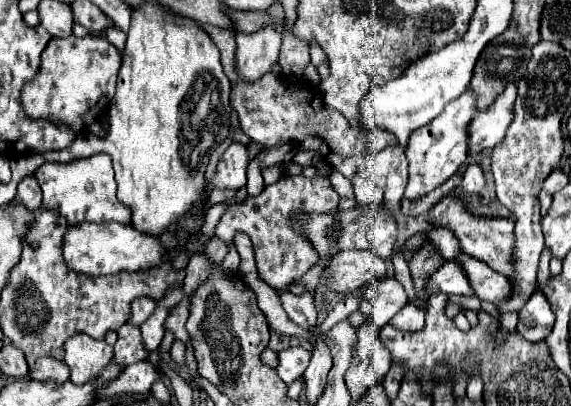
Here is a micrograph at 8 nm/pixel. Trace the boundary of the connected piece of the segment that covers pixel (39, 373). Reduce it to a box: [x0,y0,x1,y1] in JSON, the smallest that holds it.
[28,359,70,383]

